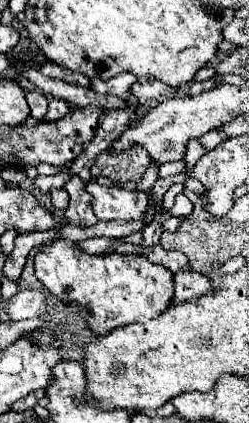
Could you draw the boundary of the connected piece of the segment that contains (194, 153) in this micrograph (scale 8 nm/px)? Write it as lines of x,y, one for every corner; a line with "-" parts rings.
196,139
190,140
187,144
188,145
185,159
189,161
186,165
186,173
189,173
194,168
194,165
196,165
198,160
202,156
204,156
207,151
204,149
202,144

